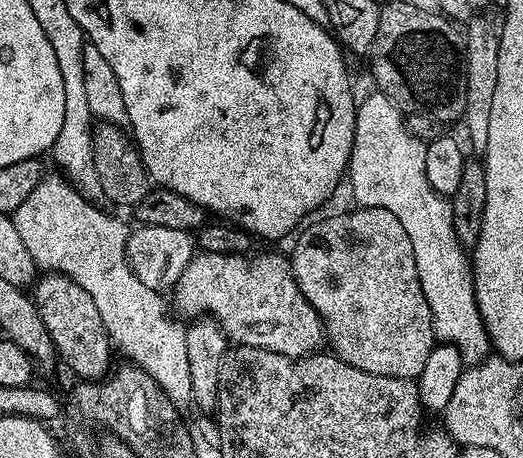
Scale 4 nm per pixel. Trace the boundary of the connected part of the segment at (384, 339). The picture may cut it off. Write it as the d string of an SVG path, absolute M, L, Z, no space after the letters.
M353 207L350 213L337 213L334 217L325 217L322 221L315 222L314 225L308 225L306 224L296 234L297 242L293 245L293 253L291 252L293 278L297 284L297 290L301 292L304 304L308 308L314 309L321 317L321 325L325 328L325 341L328 348L342 361L351 363L351 367L359 367L363 371L371 371L375 375L391 375L410 379L420 377L423 367L427 364L427 355L431 355L435 344L433 316L431 307L427 307L427 298L423 296L423 287L419 283L419 271L415 267L415 251L411 251L411 239L407 239L407 231L403 231L403 223L399 223L399 219L395 219L395 215L391 215L389 209Z

